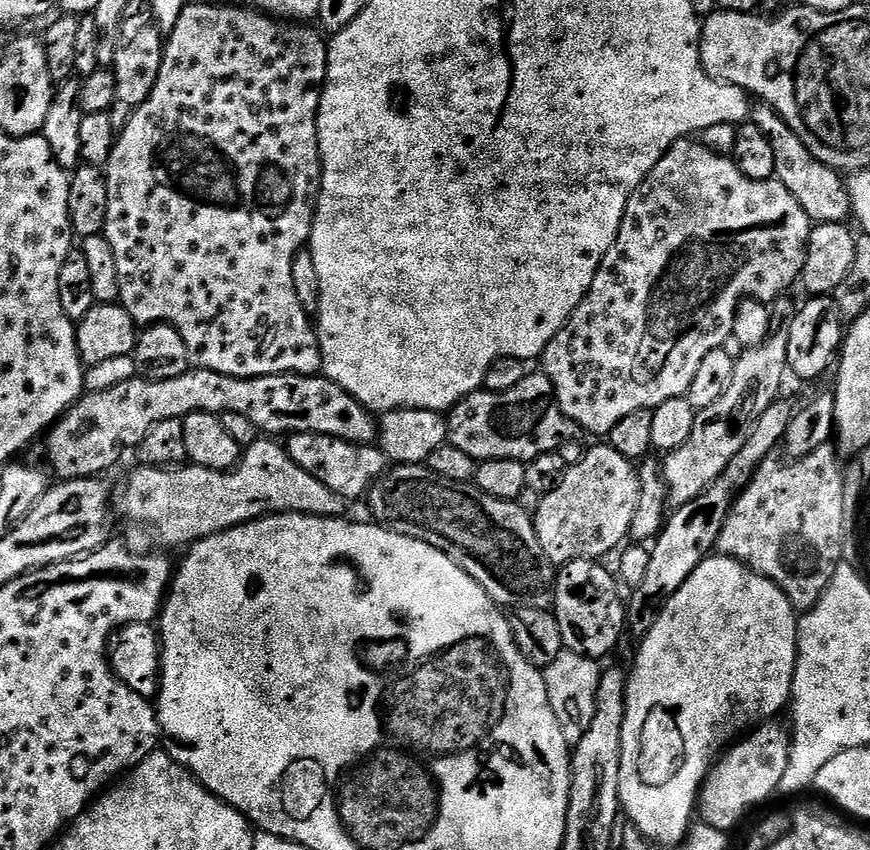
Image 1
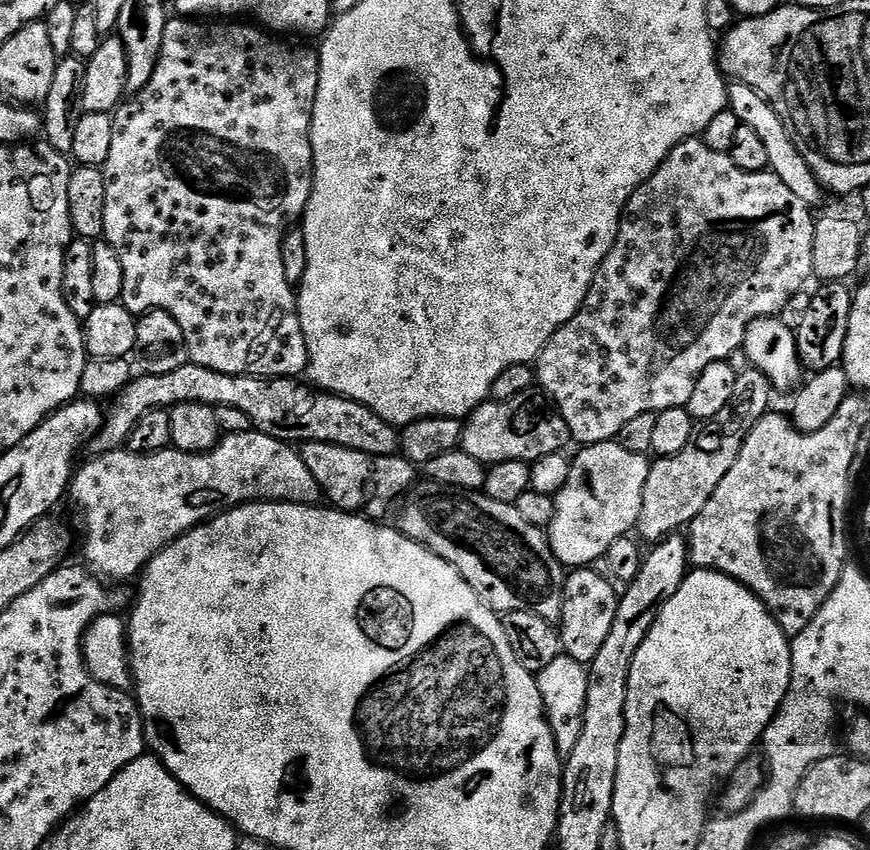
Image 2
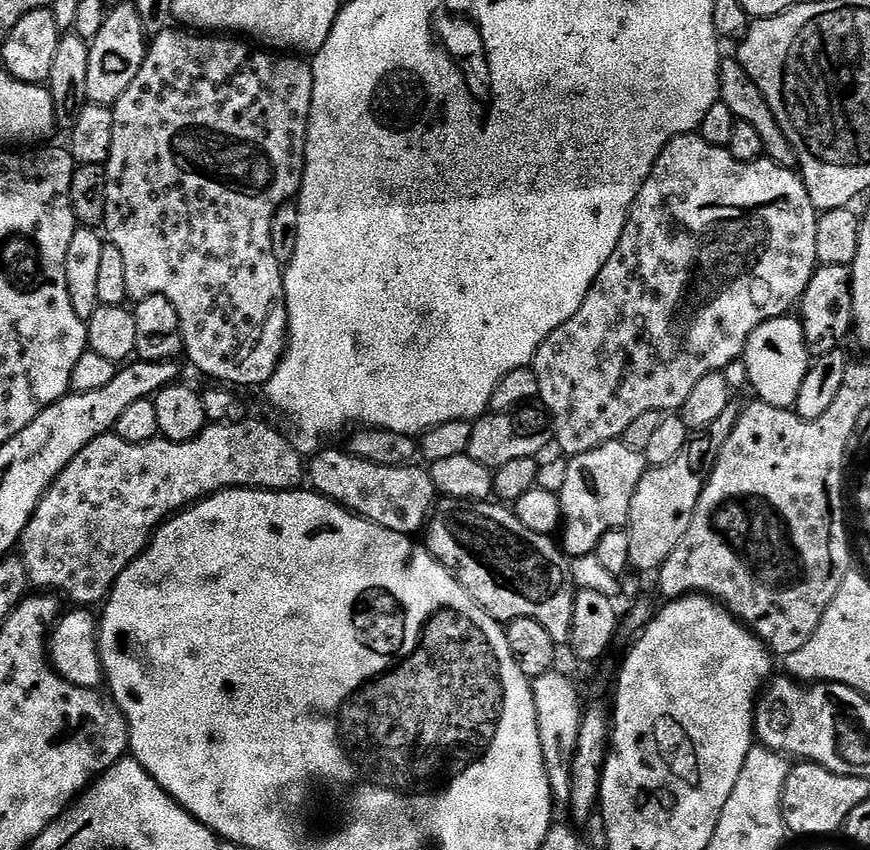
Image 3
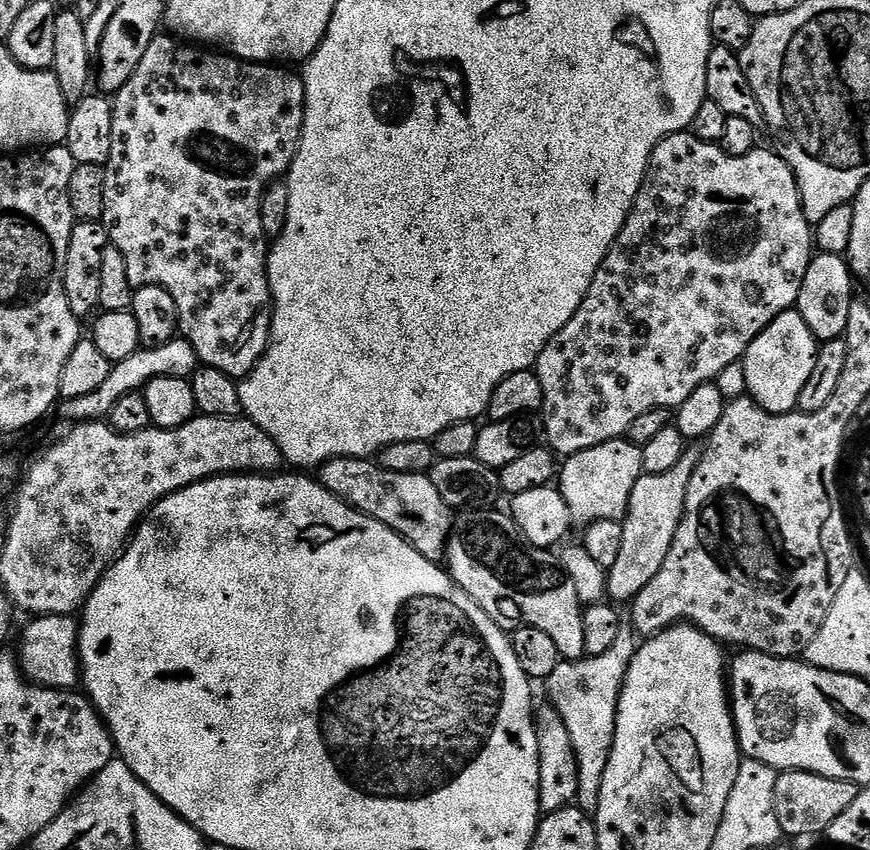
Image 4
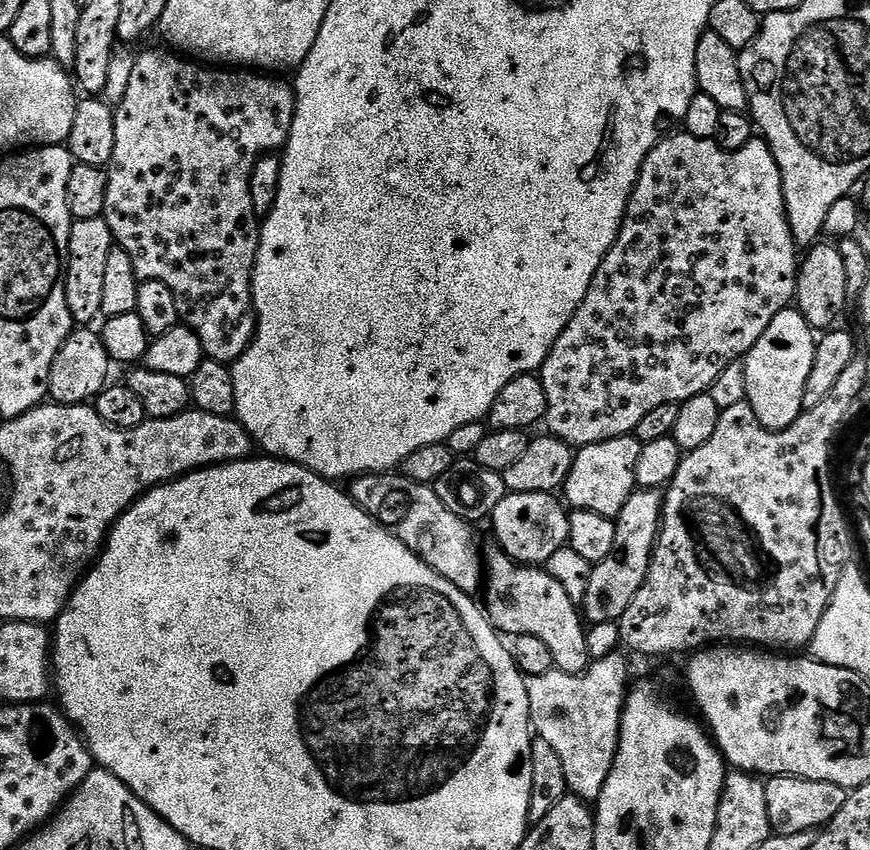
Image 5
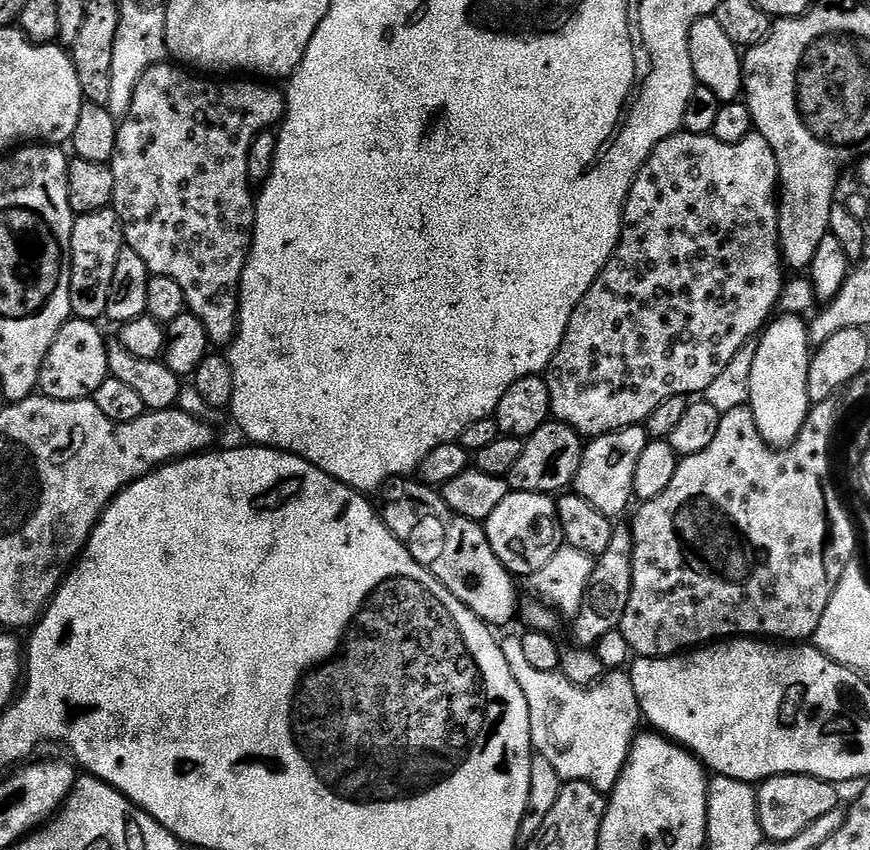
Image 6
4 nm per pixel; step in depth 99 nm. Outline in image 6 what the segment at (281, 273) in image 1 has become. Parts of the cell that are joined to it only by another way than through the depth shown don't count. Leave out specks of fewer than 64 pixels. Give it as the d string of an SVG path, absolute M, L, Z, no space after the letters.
M161 62L150 66L150 70L146 70L146 74L142 74L142 78L138 78L138 86L134 90L130 110L119 121L116 129L116 149L110 161L114 174L114 198L111 209L118 214L118 218L122 222L126 247L141 256L142 262L146 262L146 266L153 276L174 278L174 282L178 282L178 286L182 289L187 311L200 319L209 341L213 345L227 346L236 337L236 328L240 325L240 279L248 261L248 254L252 251L252 231L256 221L254 188L248 178L250 146L258 133L269 131L283 120L286 96L281 89L280 92L276 89L279 87L268 82L257 82L252 78L228 78L225 79L228 80L225 84L219 84L216 81L219 79L205 78L203 75L193 74L175 63L172 63L173 65L168 63Z

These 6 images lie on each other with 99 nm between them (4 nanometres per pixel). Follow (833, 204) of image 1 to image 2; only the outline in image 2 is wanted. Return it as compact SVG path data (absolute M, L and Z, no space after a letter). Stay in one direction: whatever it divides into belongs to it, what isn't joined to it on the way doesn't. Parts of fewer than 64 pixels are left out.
M732 82L728 84L728 108L734 114L738 114L741 124L750 126L750 130L758 133L758 139L766 146L766 158L770 171L804 204L817 206L816 204L822 203L824 196L826 197L825 188L818 182L816 172L808 165L806 158L802 158L802 154L794 146L782 118L778 118L772 105L750 86Z

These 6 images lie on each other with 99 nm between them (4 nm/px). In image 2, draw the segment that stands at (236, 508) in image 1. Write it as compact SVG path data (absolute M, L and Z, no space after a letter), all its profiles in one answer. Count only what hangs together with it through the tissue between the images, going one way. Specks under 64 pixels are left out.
M251 431L247 432L246 434L227 434L221 439L220 443L214 445L209 452L180 452L177 448L173 448L171 446L163 448L161 452L155 452L154 454L138 454L137 452L129 452L127 450L117 450L115 452L107 452L106 454L102 454L101 456L92 456L89 459L89 464L81 463L79 467L75 469L74 475L72 477L72 483L70 485L70 500L72 496L72 500L76 503L76 508L80 511L80 520L84 523L84 528L88 533L84 536L84 556L88 559L87 567L91 569L93 573L97 577L103 578L105 581L108 582L128 582L124 580L128 580L133 576L133 578L139 577L141 573L143 573L144 568L146 565L149 564L152 559L154 559L159 552L162 551L168 544L174 543L178 539L179 536L185 536L189 530L195 528L197 524L205 524L207 520L212 519L214 516L219 516L221 512L227 512L229 508L237 508L238 506L242 506L243 504L254 504L257 502L283 502L285 504L314 504L319 505L322 500L322 493L320 491L320 487L318 486L317 480L314 478L314 474L310 474L309 468L306 466L306 462L302 459L299 454L299 451L289 441L286 440L279 440L278 438L270 438L270 434L262 434L258 431Z

